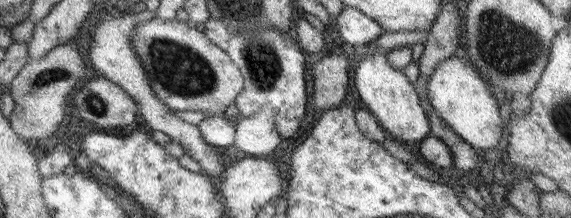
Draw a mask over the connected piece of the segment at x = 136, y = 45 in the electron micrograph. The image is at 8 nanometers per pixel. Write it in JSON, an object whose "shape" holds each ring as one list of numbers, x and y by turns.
{"shape":[[152,17,135,25,131,44,143,65,152,93,170,110,202,111,206,116,225,113,226,107,235,103,236,97,244,89,244,76,223,49,214,45,205,32,190,28,182,20,166,20]]}

